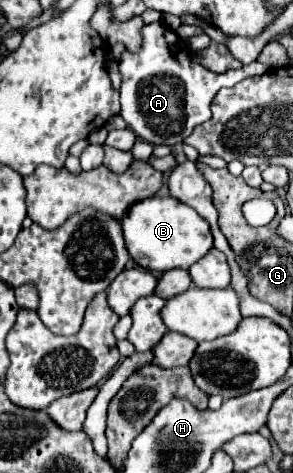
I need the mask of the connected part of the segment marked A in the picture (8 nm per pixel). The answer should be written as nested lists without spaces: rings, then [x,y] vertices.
[[[154,22],[142,26],[142,46],[136,54],[122,52],[118,60],[118,70],[122,76],[120,100],[122,100],[122,118],[126,124],[146,142],[150,144],[166,144],[176,146],[184,138],[192,134],[196,126],[210,120],[210,102],[218,94],[222,86],[234,86],[240,80],[256,74],[264,74],[268,70],[266,64],[254,62],[250,66],[228,70],[216,74],[206,70],[202,64],[194,64],[190,60],[190,50],[176,36],[176,32],[168,30],[162,22]]]

